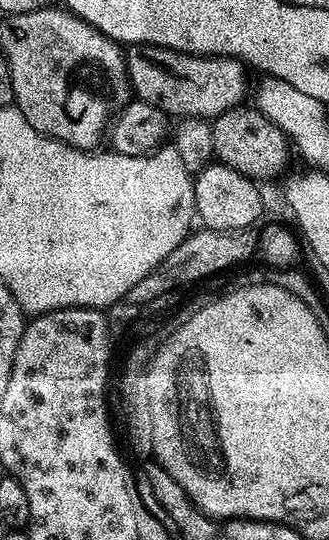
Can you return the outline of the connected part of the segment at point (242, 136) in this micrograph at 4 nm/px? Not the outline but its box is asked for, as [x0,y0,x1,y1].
[213,107,292,182]

